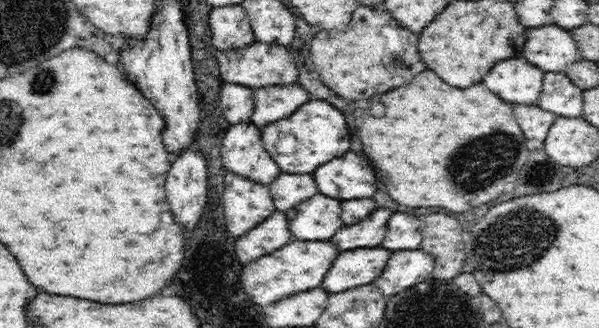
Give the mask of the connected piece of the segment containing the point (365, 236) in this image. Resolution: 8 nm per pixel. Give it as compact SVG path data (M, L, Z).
M385 207L375 209L361 223L355 223L351 227L343 227L341 231L337 231L337 235L331 241L341 251L355 249L355 247L377 247L387 231L387 221L391 215L393 211Z

